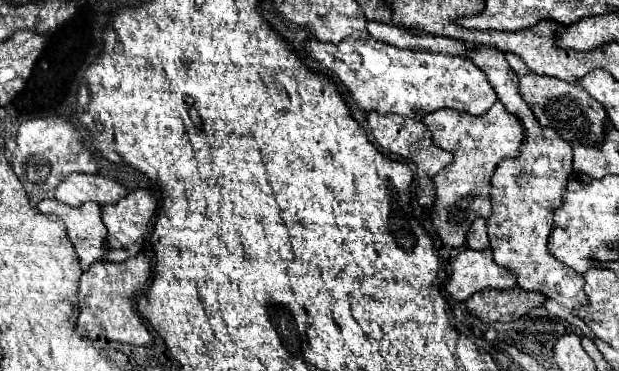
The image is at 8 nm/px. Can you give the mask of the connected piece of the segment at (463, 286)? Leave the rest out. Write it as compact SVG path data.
M465 249L453 261L453 273L445 285L447 293L457 301L467 301L483 289L513 289L515 273L495 265L491 249Z

